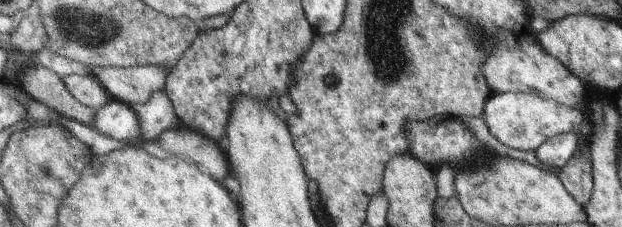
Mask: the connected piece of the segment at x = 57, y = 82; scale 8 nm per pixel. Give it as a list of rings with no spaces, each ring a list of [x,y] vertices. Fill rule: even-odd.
[[[33,64],[20,74],[22,76],[19,82],[22,88],[37,101],[48,104],[58,110],[62,116],[85,125],[93,126],[96,122],[99,109],[84,105],[76,96],[73,96],[64,78],[61,78],[57,72],[42,65]]]

